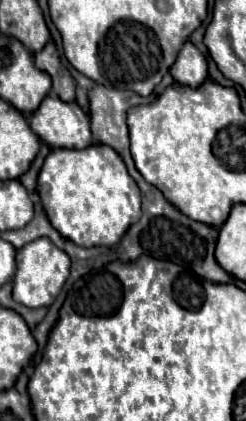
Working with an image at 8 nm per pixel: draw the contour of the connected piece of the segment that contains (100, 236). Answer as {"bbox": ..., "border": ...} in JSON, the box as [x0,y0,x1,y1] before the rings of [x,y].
{"bbox":[39,144,141,246],"border":[[[103,144],[83,150],[55,148],[39,172],[39,198],[51,226],[77,246],[113,246],[141,216],[141,196],[121,156]]]}

